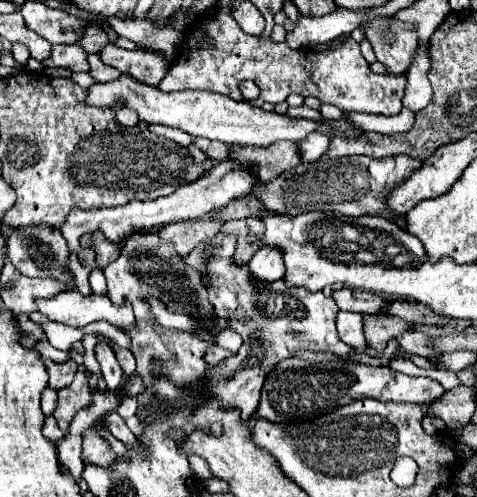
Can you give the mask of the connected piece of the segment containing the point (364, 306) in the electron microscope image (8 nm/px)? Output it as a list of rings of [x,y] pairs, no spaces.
[[[342,288],[342,290],[334,290],[332,298],[340,310],[358,312],[358,314],[376,314],[386,306],[386,300],[382,296],[366,290]]]

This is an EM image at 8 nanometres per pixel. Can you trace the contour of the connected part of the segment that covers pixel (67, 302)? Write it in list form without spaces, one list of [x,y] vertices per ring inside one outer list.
[[[78,290],[60,292],[46,300],[36,300],[38,312],[44,314],[50,322],[60,322],[74,328],[84,328],[96,320],[108,320],[118,328],[134,326],[132,306],[114,306],[108,296],[88,296],[84,298]]]

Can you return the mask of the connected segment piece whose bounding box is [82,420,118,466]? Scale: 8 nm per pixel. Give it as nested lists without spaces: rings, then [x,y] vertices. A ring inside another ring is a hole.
[[[102,420],[92,424],[90,434],[84,434],[84,438],[82,438],[82,460],[84,460],[84,464],[110,466],[118,458],[116,452],[110,448],[110,444],[98,434],[100,426],[102,426]]]

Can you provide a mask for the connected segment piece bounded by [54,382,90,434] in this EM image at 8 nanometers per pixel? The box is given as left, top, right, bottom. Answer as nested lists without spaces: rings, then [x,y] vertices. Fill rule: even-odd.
[[[74,382],[72,386],[60,390],[60,392],[58,392],[58,406],[56,406],[56,410],[54,410],[54,418],[56,418],[58,426],[60,426],[60,430],[62,430],[64,434],[68,434],[68,426],[70,426],[72,418],[74,418],[80,410],[84,410],[84,408],[88,408],[88,406],[90,406],[90,404],[88,404],[88,398],[86,398],[86,388],[84,388],[82,384]]]

